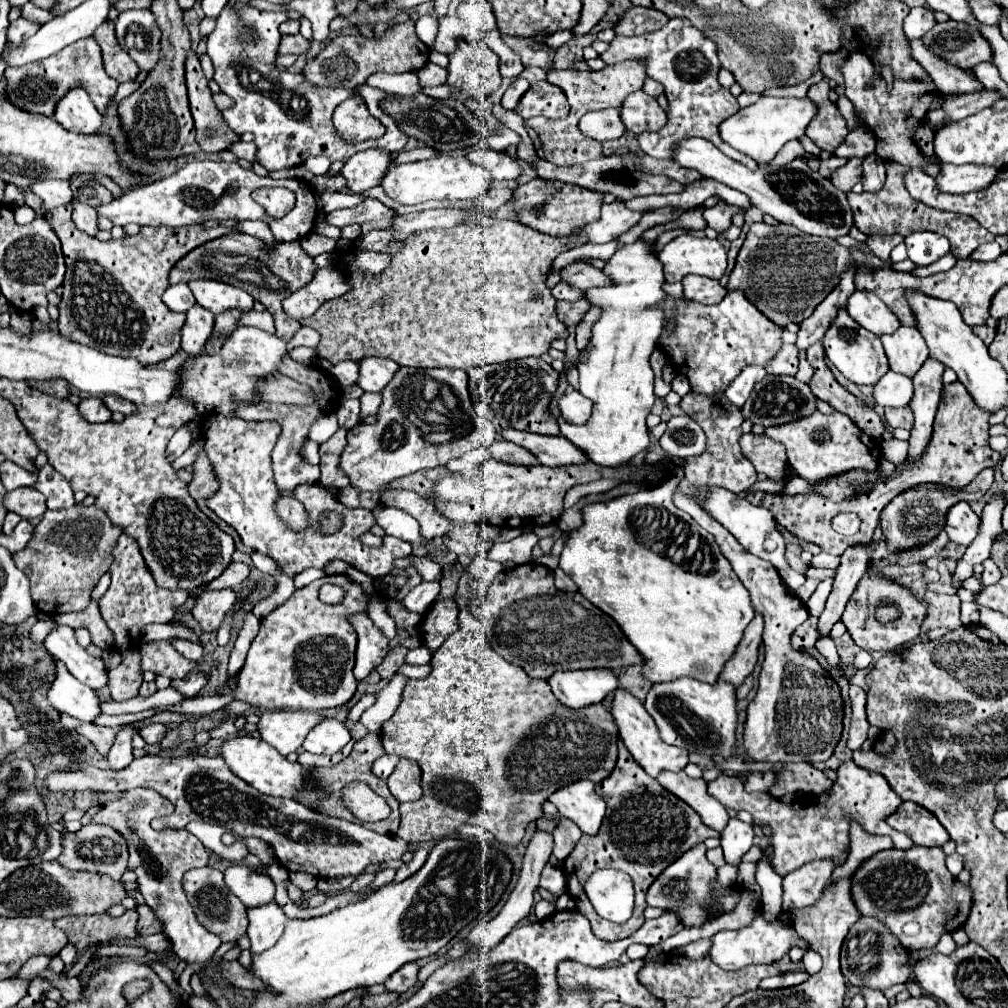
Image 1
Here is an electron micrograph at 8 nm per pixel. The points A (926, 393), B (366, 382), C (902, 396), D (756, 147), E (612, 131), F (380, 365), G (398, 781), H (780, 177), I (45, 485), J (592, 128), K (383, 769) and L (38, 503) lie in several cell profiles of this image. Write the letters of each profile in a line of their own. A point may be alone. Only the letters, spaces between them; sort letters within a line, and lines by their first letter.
A
B F
C
D
E J
G
H
I
K
L

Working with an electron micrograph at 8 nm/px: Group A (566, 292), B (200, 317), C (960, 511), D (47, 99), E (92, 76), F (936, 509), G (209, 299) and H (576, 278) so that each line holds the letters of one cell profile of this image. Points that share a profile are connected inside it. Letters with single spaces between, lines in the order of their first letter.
A
B
C
D E
F
G
H

